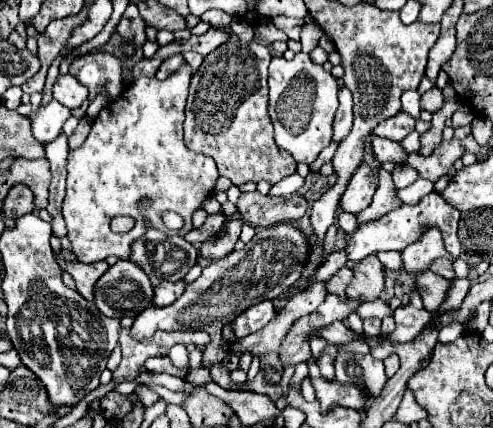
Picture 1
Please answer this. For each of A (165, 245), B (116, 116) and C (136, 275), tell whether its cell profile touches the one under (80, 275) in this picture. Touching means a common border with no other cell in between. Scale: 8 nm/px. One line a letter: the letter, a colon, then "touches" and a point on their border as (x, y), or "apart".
A: apart
B: touches (90, 262)
C: touches (95, 283)

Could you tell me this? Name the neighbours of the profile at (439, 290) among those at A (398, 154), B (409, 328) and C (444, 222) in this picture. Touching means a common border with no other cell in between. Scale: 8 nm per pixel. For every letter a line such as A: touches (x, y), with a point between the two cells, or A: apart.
A: apart
B: touches (422, 300)
C: apart

